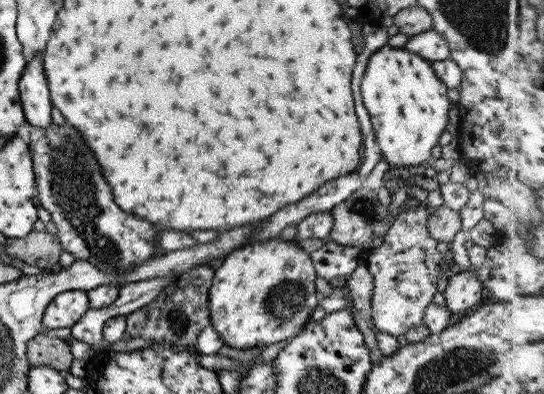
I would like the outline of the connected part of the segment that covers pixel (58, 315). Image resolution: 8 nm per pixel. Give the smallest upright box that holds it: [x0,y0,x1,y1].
[41,290,88,332]

